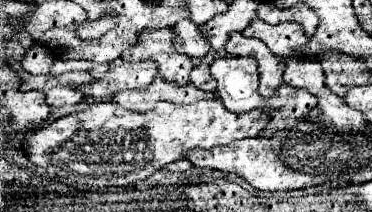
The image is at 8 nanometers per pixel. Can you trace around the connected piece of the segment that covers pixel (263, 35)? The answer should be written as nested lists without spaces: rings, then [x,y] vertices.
[[[256,19],[256,24],[252,26],[254,37],[261,39],[273,55],[297,55],[297,49],[307,43],[305,31],[297,23],[279,23],[279,25],[269,25],[261,19]]]

